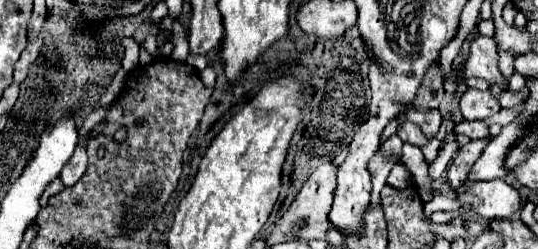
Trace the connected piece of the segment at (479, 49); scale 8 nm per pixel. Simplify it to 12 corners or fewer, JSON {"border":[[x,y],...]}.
{"border":[[476,37],[466,77],[482,77],[500,99],[506,91],[492,37]]}

